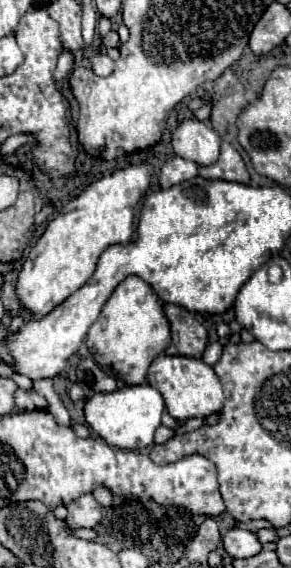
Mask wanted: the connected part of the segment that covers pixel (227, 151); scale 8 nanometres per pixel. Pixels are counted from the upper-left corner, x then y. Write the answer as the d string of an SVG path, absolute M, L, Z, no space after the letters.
M222 142L220 158L210 166L202 166L200 176L202 178L226 178L230 182L246 182L246 184L250 182L246 164L230 142Z

